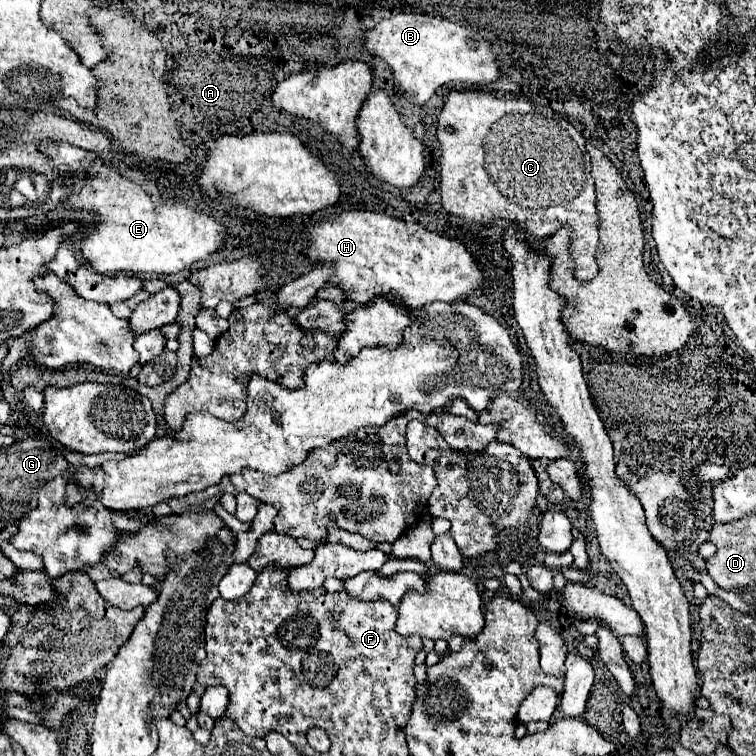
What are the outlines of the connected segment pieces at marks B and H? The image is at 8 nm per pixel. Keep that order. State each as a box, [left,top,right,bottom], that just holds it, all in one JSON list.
[[362,13,500,107],[306,211,484,315]]

